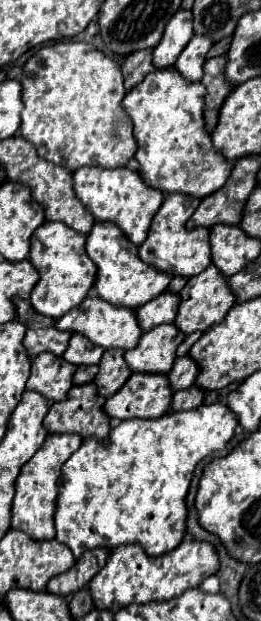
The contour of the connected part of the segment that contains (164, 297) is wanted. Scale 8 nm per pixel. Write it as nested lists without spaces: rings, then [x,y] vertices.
[[[162,292],[160,296],[156,296],[154,300],[150,300],[148,304],[140,306],[136,310],[136,318],[138,318],[138,326],[142,332],[148,332],[154,326],[160,324],[172,324],[176,318],[176,308],[180,304],[180,296],[178,294],[170,294],[170,292]]]

